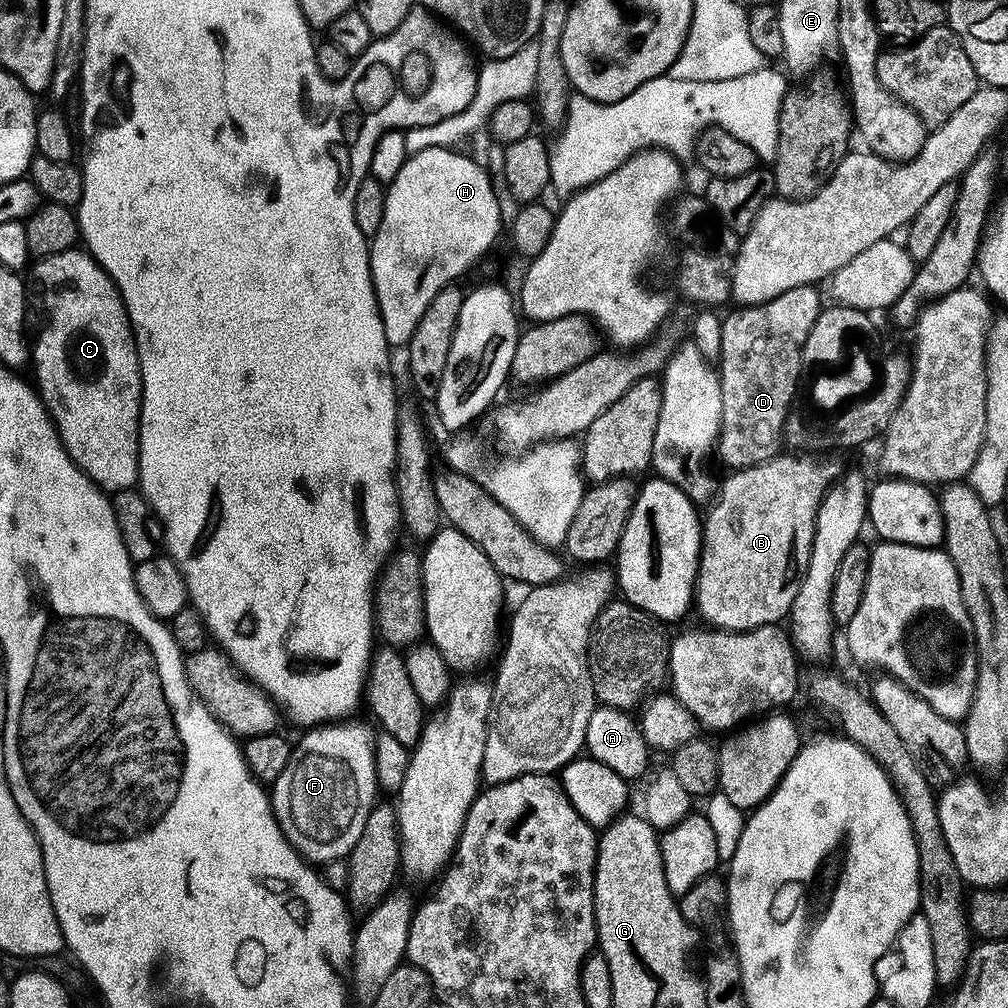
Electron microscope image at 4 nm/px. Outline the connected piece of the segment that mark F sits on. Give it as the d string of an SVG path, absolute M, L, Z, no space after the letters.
M355 720L337 721L307 729L302 734L304 736L299 742L293 745L291 762L287 764L286 769L282 770L282 774L280 774L270 786L269 800L276 821L278 821L284 835L287 836L288 841L290 841L292 848L295 849L304 860L307 860L308 863L314 866L321 866L320 864L338 859L341 861L348 856L350 850L354 848L354 843L358 842L358 839L361 838L363 827L366 826L366 819L369 817L370 813L372 813L372 809L375 808L378 798L376 797L376 792L378 793L379 780L376 772L374 735L372 736L371 730L366 725L354 721Z

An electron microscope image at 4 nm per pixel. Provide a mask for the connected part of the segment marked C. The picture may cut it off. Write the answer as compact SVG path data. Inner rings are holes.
M79 247L67 248L62 254L37 259L35 264L31 272L33 271L33 278L40 283L40 288L44 291L44 312L48 317L44 320L44 329L41 330L40 337L34 340L30 360L34 368L36 364L37 381L35 380L35 383L38 385L44 407L48 409L48 415L51 416L52 423L56 426L56 432L59 434L61 442L64 443L64 448L70 454L70 458L98 487L108 494L115 494L131 488L140 479L140 359L124 300L116 288L116 283L108 277L106 270L102 270L102 266L87 250L81 250Z

